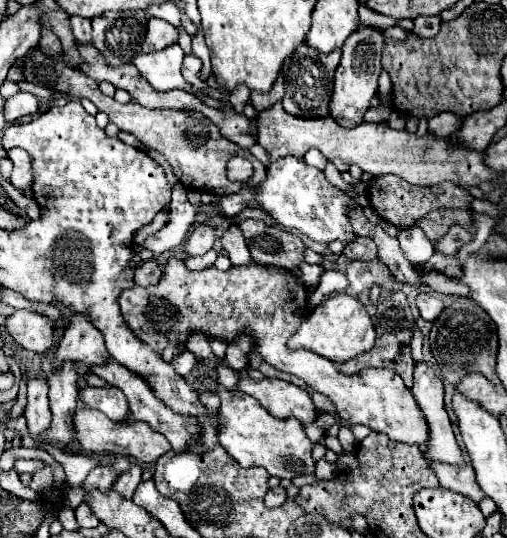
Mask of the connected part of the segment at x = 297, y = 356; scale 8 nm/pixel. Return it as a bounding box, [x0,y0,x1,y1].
[120,258,428,448]

